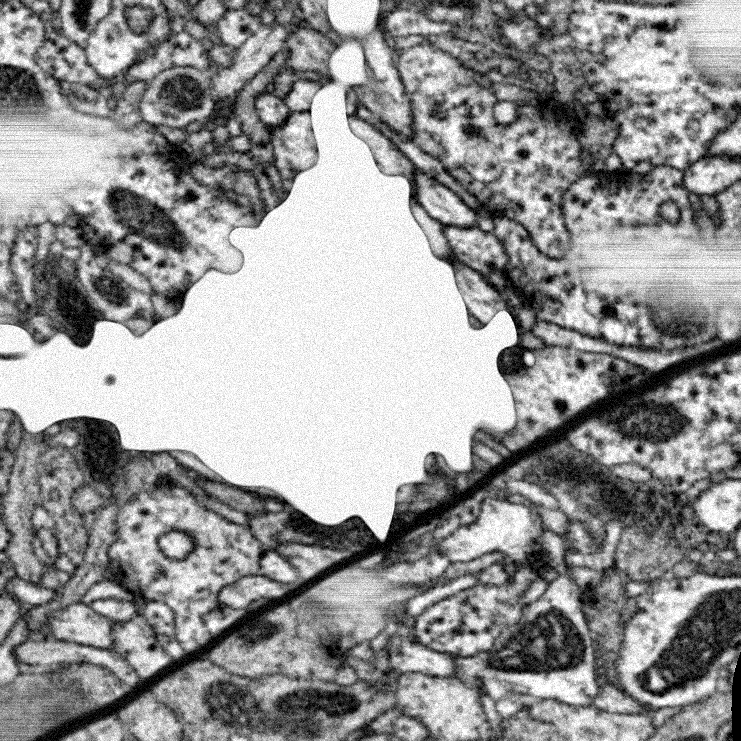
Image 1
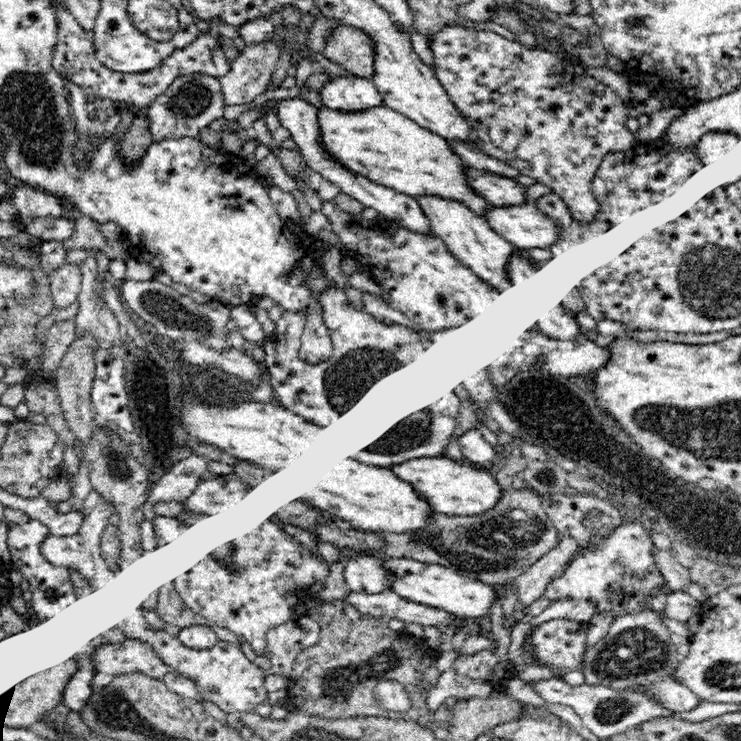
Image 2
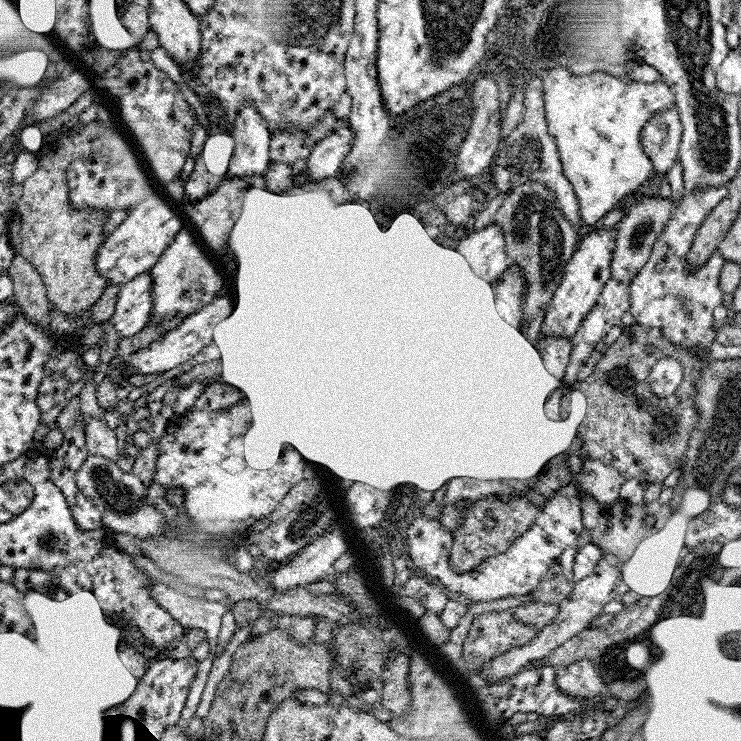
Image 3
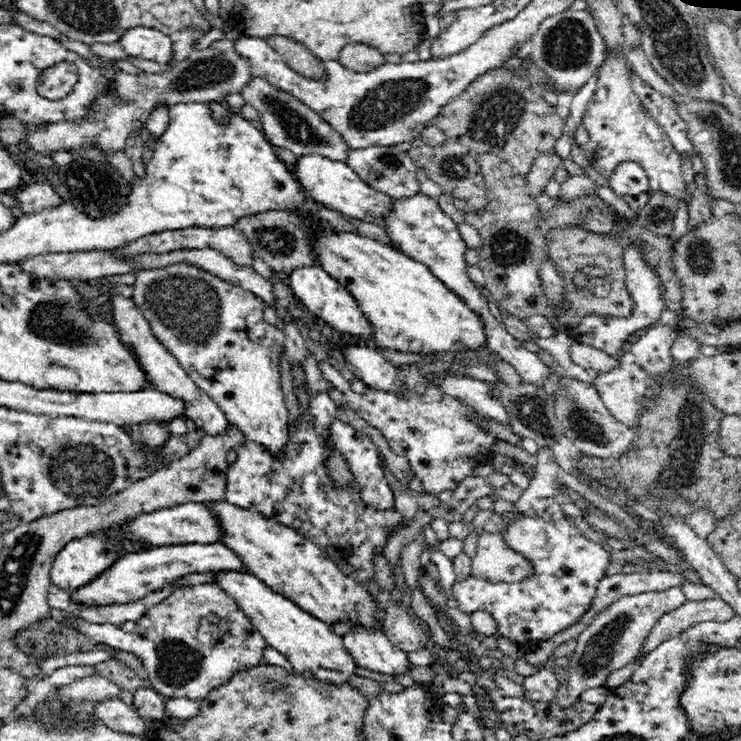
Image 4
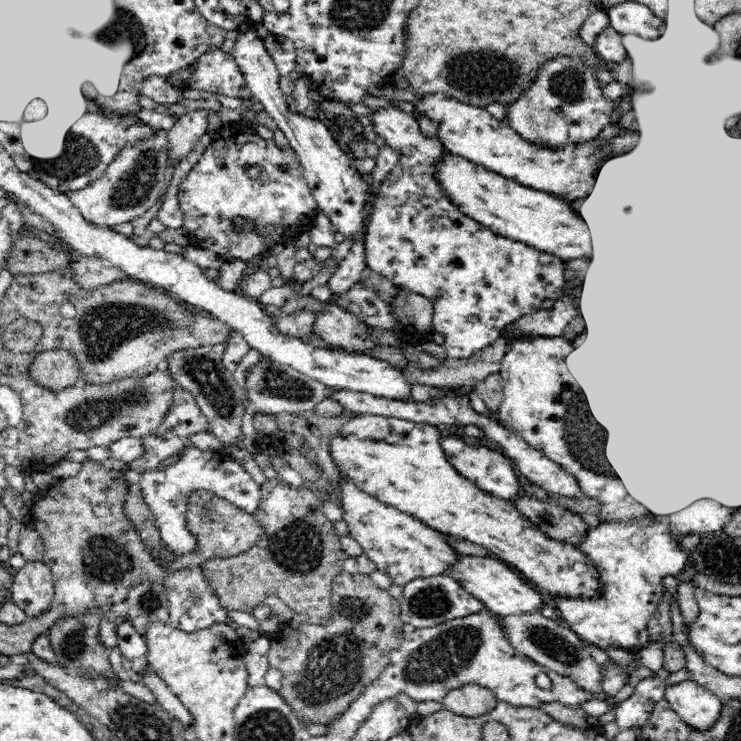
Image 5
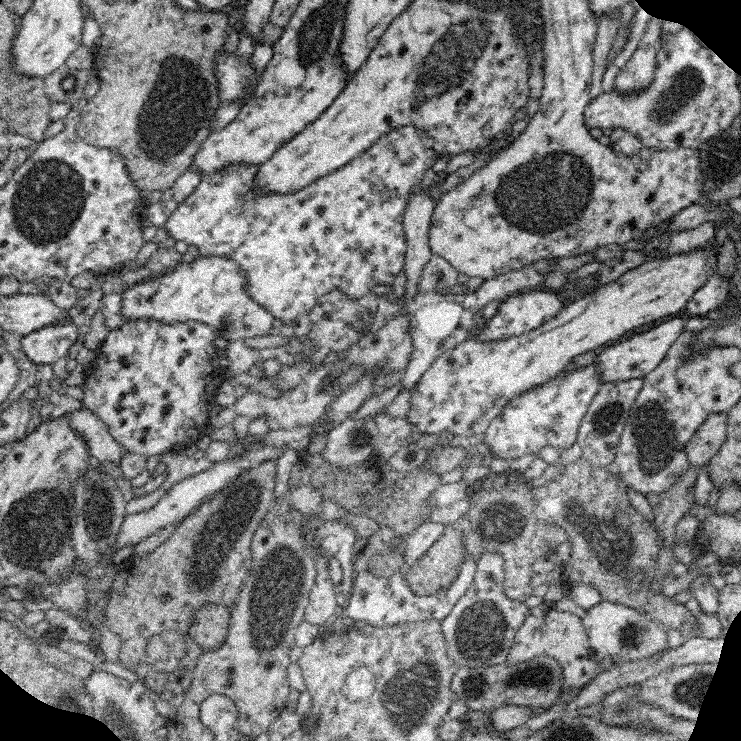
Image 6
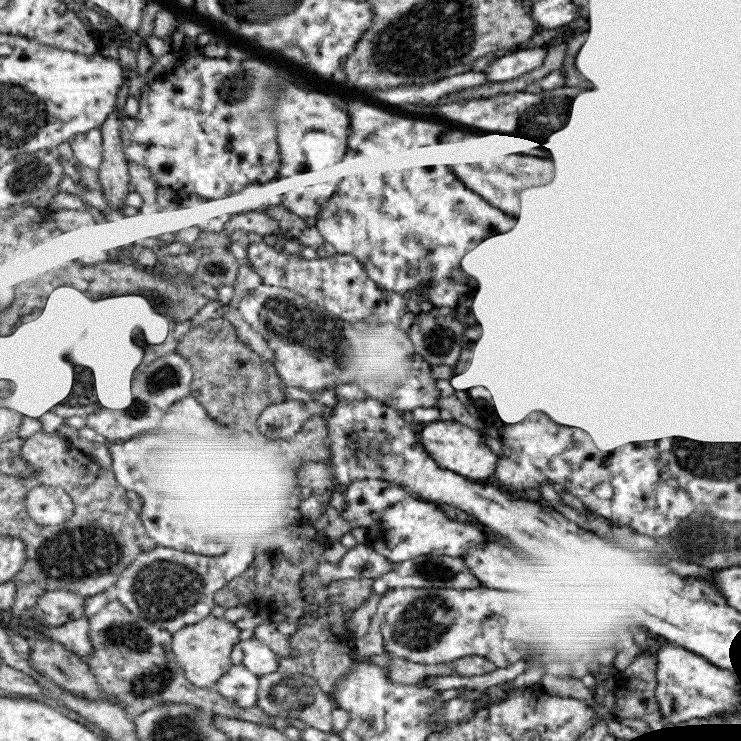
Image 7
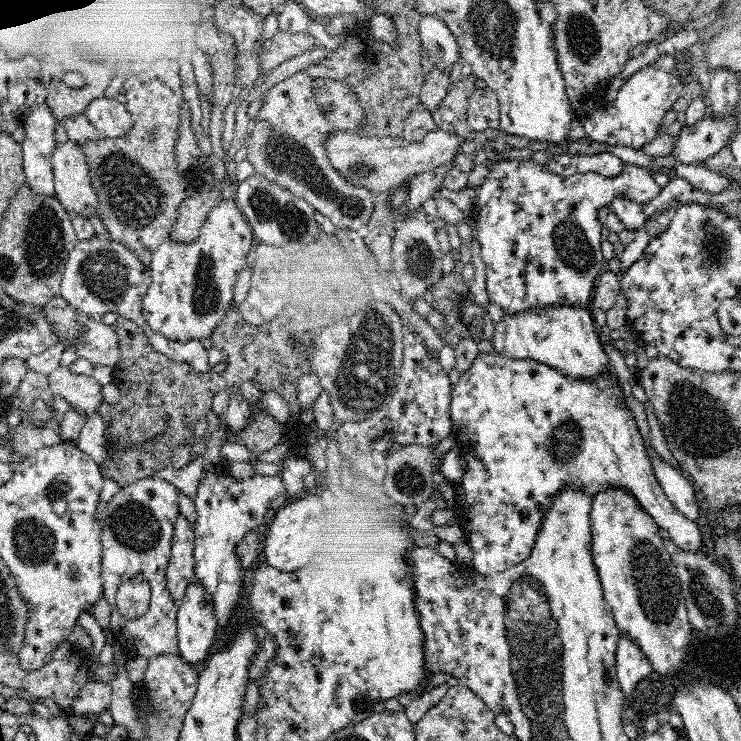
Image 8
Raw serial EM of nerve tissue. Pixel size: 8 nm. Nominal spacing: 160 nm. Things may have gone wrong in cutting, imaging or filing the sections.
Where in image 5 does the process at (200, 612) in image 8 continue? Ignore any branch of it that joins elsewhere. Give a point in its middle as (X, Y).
(504, 591)

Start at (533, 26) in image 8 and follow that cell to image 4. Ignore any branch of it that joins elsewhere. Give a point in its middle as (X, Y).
(727, 690)

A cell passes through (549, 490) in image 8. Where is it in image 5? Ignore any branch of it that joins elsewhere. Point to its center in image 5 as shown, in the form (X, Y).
(479, 282)

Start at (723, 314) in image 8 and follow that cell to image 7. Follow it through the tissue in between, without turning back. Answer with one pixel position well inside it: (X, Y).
(459, 4)

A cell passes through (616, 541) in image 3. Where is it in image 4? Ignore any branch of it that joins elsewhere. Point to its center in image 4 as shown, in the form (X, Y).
(620, 128)

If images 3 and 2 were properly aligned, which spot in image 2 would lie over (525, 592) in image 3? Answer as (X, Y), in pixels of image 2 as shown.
(173, 593)

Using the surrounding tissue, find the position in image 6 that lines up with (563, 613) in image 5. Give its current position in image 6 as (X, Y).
(676, 323)

